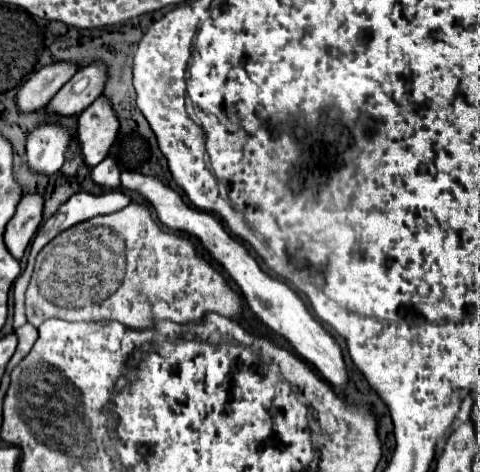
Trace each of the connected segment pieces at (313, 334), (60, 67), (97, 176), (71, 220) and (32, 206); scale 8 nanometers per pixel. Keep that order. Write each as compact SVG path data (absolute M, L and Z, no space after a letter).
M122 172L122 186L128 190L138 190L146 200L150 200L150 204L156 208L162 224L166 224L172 230L180 230L180 232L188 232L188 234L196 236L200 240L200 244L210 252L210 256L216 262L220 262L224 266L224 270L232 276L232 280L240 286L252 312L264 324L268 324L274 332L282 334L292 344L292 348L302 358L312 362L320 370L320 374L336 390L346 392L348 372L346 372L346 364L342 358L342 350L340 350L338 342L334 340L334 336L308 312L306 304L300 300L300 296L286 282L282 282L282 280L278 280L262 270L262 266L246 250L246 246L242 242L238 242L234 236L230 236L214 214L208 214L208 212L202 212L202 210L188 206L176 190L162 184L156 176L144 176L140 172Z
M56 62L32 74L18 92L20 110L32 112L46 106L52 96L76 74L76 70L80 70L78 62Z
M112 156L104 158L98 166L92 168L92 180L100 186L118 188L120 186L120 168Z
M112 190L112 192L104 192L104 194L90 194L90 192L78 192L74 194L66 204L62 204L58 208L58 212L48 218L42 228L38 230L32 246L30 246L30 256L28 256L28 266L34 264L36 254L54 238L58 236L62 230L82 222L82 220L90 220L98 214L110 214L110 212L118 212L124 206L130 204L130 196L120 192L120 190Z
M30 192L22 198L18 204L18 210L14 218L8 222L4 242L14 258L22 258L26 246L34 238L40 222L42 222L42 210L44 210L44 196L38 192Z

